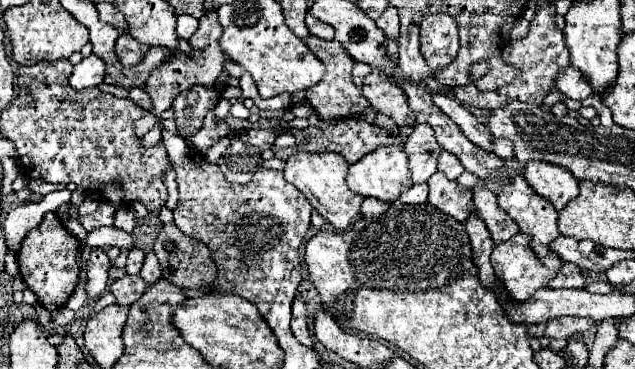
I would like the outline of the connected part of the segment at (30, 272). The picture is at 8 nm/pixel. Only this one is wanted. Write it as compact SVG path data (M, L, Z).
M48 212L42 224L30 230L22 240L22 246L18 250L20 274L28 284L28 288L38 296L42 306L50 312L62 308L78 284L78 272L80 272L76 264L78 248L80 248L78 240L66 230L66 226L60 222L60 218L54 212Z

